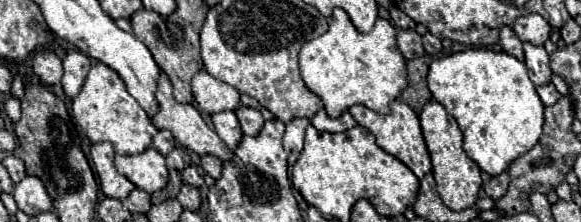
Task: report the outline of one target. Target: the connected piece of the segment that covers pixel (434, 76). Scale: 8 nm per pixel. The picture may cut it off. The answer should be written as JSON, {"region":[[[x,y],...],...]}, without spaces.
{"region":[[[469,48],[433,60],[427,82],[433,98],[457,120],[463,132],[463,150],[489,176],[499,176],[515,158],[539,142],[545,106],[529,80],[527,66],[515,56]]]}

